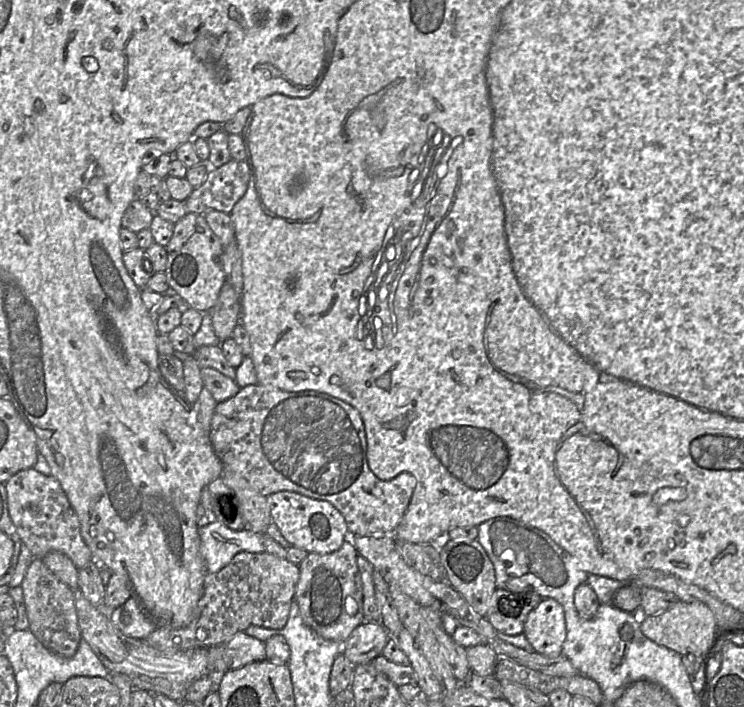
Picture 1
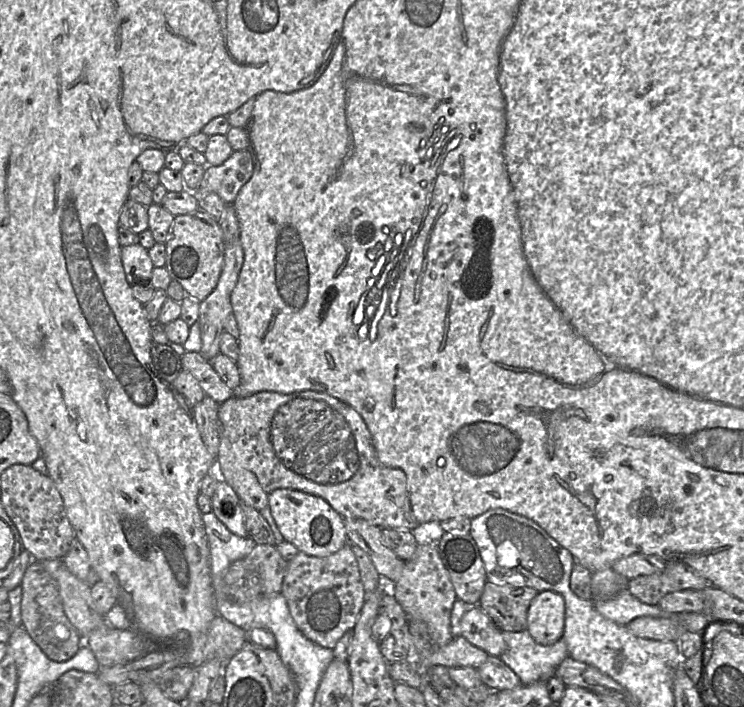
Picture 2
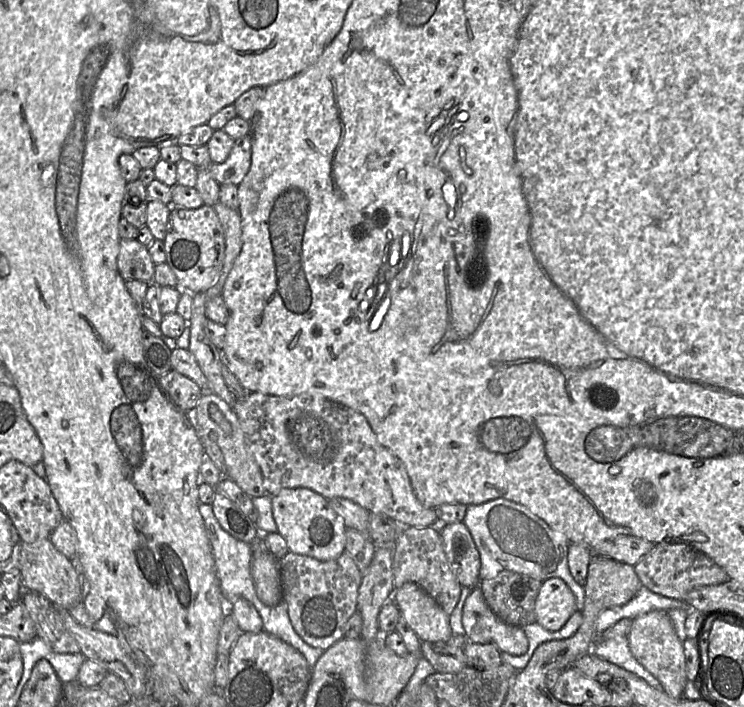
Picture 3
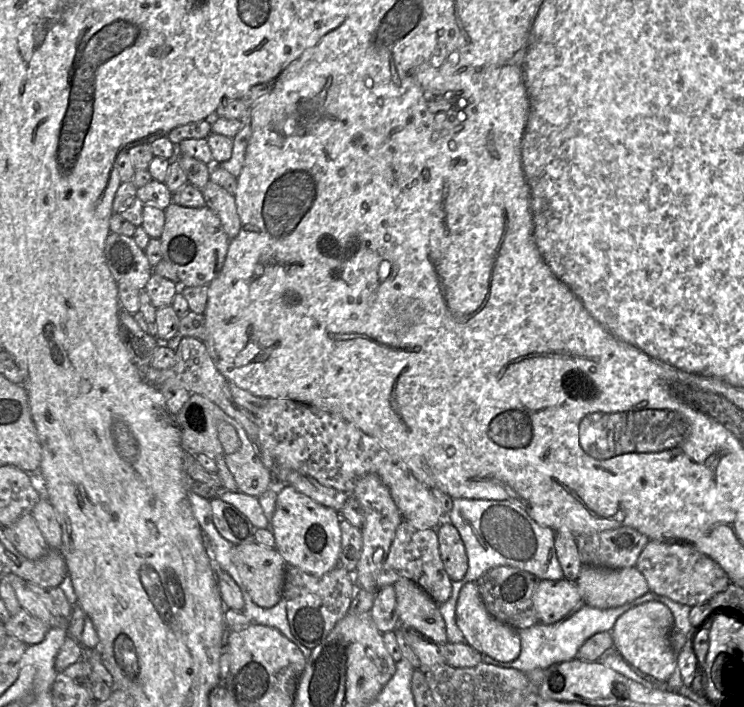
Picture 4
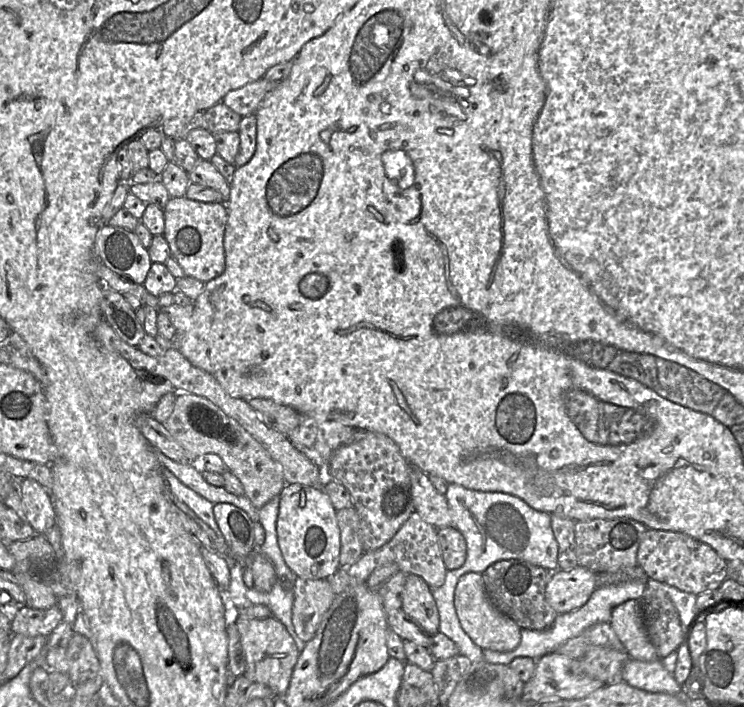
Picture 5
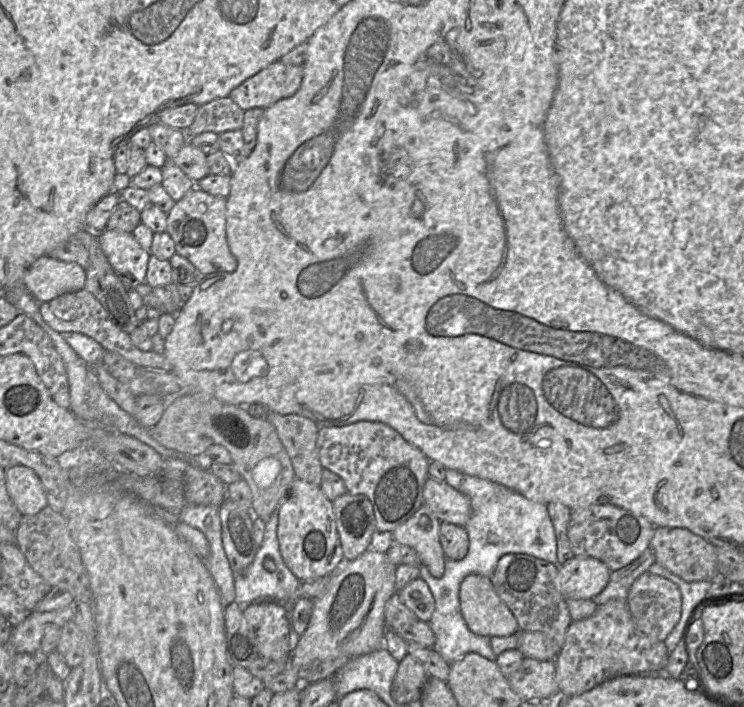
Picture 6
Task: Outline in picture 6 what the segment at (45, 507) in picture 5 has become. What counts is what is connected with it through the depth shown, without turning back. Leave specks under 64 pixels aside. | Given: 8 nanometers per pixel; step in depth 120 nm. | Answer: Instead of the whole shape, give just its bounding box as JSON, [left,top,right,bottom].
[5,468,48,515]

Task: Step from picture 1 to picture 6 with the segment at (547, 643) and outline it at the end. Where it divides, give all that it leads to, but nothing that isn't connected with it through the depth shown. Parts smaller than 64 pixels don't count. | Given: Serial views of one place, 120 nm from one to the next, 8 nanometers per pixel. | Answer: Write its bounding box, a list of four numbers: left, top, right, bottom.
[558,556,610,599]

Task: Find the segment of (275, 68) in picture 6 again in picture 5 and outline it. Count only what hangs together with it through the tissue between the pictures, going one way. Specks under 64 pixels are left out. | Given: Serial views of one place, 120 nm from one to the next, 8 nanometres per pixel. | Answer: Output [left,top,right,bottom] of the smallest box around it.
[222,78,278,117]

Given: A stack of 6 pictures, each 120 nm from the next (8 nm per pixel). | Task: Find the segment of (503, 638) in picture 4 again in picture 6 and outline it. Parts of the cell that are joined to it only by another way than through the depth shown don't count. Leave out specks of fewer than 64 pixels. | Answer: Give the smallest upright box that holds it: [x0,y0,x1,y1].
[459,573,520,637]

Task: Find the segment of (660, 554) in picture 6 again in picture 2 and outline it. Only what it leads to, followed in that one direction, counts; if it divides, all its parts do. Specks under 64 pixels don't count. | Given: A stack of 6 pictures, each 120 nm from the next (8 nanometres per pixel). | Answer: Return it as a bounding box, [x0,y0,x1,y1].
[627,561,713,605]

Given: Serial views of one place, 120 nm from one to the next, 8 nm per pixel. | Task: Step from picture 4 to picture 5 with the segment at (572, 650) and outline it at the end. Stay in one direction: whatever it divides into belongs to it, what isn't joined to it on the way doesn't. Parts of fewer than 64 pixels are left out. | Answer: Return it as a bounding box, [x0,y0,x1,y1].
[483,580,646,665]

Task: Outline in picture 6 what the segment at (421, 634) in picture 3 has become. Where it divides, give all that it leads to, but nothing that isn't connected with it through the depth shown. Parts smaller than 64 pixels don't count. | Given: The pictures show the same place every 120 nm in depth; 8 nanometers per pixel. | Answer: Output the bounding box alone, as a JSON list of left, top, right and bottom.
[397,576,435,622]

